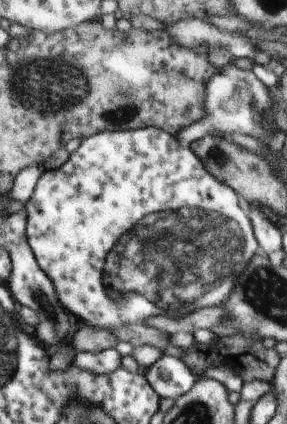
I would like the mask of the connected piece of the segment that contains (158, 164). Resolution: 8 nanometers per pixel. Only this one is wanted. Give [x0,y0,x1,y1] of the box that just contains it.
[24,126,263,330]

